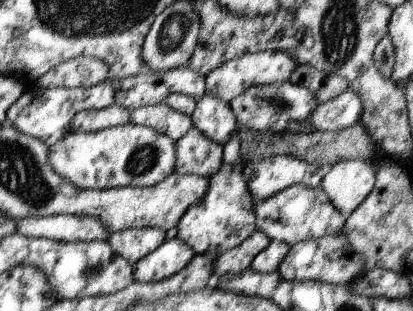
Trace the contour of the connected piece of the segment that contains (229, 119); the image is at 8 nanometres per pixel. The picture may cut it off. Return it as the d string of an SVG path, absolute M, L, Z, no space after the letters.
M208 91L194 103L196 104L192 115L194 126L205 137L210 137L220 145L228 143L239 122L231 106Z

